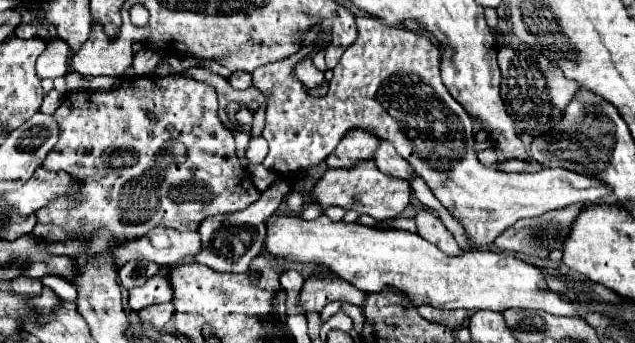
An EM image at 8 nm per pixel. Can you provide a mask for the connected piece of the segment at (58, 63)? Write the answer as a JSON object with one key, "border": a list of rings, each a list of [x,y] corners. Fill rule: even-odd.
{"border":[[[50,41],[40,59],[36,59],[36,75],[40,75],[40,79],[56,79],[60,75],[66,75],[66,57],[68,47],[64,47],[64,41]]]}

